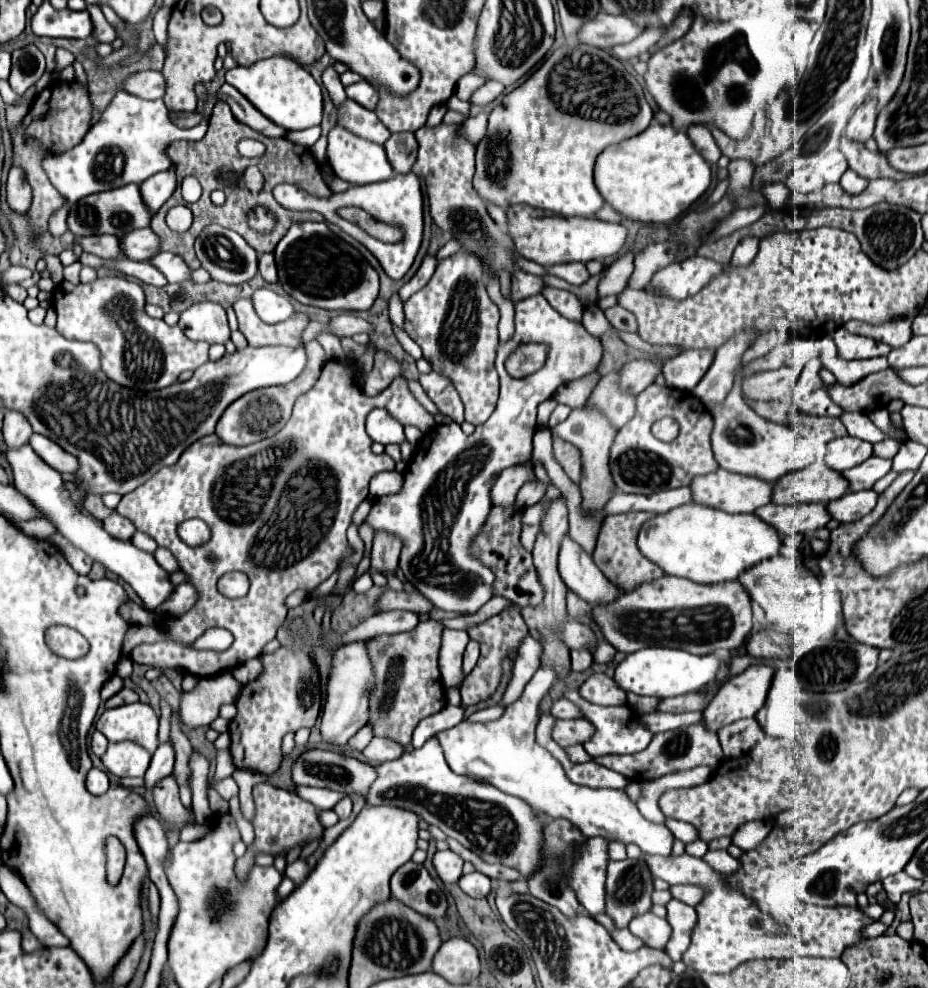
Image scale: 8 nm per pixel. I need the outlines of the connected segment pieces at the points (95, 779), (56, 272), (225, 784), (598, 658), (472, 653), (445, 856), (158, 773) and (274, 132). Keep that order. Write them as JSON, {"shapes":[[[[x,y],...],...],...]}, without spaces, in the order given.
{"shapes":[[[[92,768],[86,776],[86,788],[90,794],[104,794],[108,790],[108,774],[104,770]]],[[[44,254],[42,258],[44,258],[44,262],[46,262],[46,268],[52,272],[54,284],[60,284],[60,282],[62,282],[62,264],[60,264],[58,256],[54,256],[54,254]]],[[[224,778],[224,780],[220,780],[220,782],[216,784],[216,790],[220,792],[220,796],[222,796],[224,800],[230,800],[232,796],[238,794],[238,784],[236,784],[232,778]]],[[[600,642],[596,652],[594,652],[594,662],[596,664],[608,664],[614,658],[614,654],[616,654],[616,650],[608,642]]],[[[470,640],[470,644],[466,646],[466,652],[464,652],[464,662],[462,662],[462,672],[464,672],[464,676],[468,676],[468,674],[472,672],[472,668],[476,666],[478,654],[480,654],[480,646],[478,646],[478,642]]],[[[452,850],[434,854],[434,868],[444,884],[458,882],[458,878],[462,876],[462,864],[464,860],[460,860],[460,856],[456,856]]],[[[166,740],[164,744],[158,746],[158,750],[152,756],[150,768],[148,768],[146,776],[144,776],[146,788],[150,790],[150,788],[154,788],[156,780],[162,780],[164,776],[170,776],[172,768],[174,768],[174,748],[172,748],[172,742]]],[[[224,83],[222,88],[220,88],[220,92],[218,92],[218,98],[230,106],[230,110],[232,110],[232,114],[236,116],[238,122],[250,126],[252,130],[256,130],[256,132],[260,132],[260,134],[264,134],[264,136],[270,136],[270,138],[274,138],[274,136],[284,136],[284,134],[286,134],[284,128],[276,126],[276,124],[270,122],[266,116],[262,116],[234,86]]]]}

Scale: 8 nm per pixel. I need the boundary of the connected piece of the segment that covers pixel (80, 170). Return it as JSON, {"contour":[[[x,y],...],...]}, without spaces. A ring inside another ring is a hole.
{"contour":[[[120,90],[120,92],[116,92],[116,96],[108,104],[108,108],[104,110],[102,118],[90,128],[86,138],[62,156],[46,156],[44,170],[48,172],[48,178],[54,184],[54,188],[60,190],[60,194],[68,200],[68,204],[74,204],[76,200],[88,196],[88,192],[114,190],[114,188],[120,188],[120,186],[126,186],[132,182],[142,184],[152,174],[168,170],[172,166],[172,162],[166,156],[166,146],[170,142],[174,142],[174,140],[200,140],[204,134],[206,134],[206,120],[194,128],[188,128],[188,130],[176,128],[168,120],[168,110],[166,110],[162,100],[142,100],[142,98],[136,98],[136,96]]]}

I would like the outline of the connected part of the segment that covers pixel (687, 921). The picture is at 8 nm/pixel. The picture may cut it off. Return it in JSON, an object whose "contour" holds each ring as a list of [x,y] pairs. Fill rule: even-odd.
{"contour":[[[672,899],[667,905],[667,920],[670,920],[674,934],[672,940],[666,944],[666,954],[678,962],[682,958],[682,952],[690,946],[690,930],[696,924],[696,912],[694,908]]]}

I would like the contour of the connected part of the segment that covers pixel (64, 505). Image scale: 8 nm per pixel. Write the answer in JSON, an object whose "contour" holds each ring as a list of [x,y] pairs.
{"contour":[[[24,444],[20,448],[8,448],[6,460],[14,474],[14,486],[24,496],[28,496],[46,514],[48,520],[52,520],[56,524],[56,528],[62,536],[66,536],[74,546],[84,550],[94,562],[104,564],[106,570],[116,572],[122,580],[126,580],[136,590],[136,594],[142,598],[142,602],[148,610],[156,610],[164,600],[170,598],[170,594],[174,592],[174,584],[170,582],[170,574],[164,568],[160,568],[160,564],[154,560],[154,556],[148,552],[140,552],[132,542],[114,540],[112,536],[108,536],[108,532],[104,532],[104,528],[94,518],[90,518],[82,512],[76,512],[76,504],[70,500],[70,494],[64,488],[62,476],[54,468],[50,468],[32,450],[30,444]]]}

